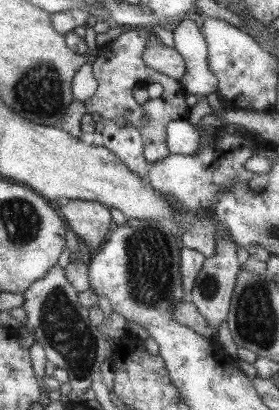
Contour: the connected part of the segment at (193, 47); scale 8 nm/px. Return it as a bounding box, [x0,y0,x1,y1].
[173,17,217,97]

